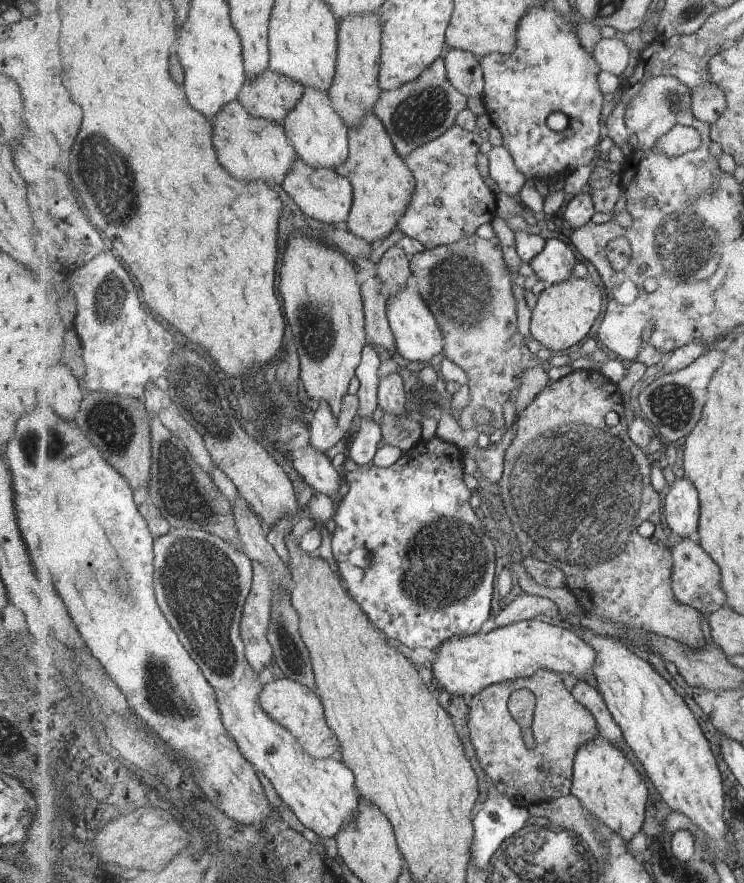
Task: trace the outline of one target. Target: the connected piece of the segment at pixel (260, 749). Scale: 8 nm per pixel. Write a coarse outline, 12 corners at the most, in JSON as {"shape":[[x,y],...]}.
{"shape":[[176,524],[155,542],[163,614],[243,756],[336,838],[361,796],[259,702],[241,620],[254,563]]}

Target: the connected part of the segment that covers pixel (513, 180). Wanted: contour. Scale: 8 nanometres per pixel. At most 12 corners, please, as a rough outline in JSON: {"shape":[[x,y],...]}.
{"shape":[[504,146],[488,153],[489,176],[498,190],[518,197],[527,176]]}

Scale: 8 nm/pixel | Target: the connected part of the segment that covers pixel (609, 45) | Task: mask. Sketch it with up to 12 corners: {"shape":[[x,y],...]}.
{"shape":[[601,39],[594,56],[603,71],[627,70],[631,49],[618,39]]}

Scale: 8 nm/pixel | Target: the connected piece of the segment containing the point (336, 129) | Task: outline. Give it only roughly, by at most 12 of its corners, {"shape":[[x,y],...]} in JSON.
{"shape":[[305,88],[287,136],[308,165],[336,169],[349,128],[330,92]]}

